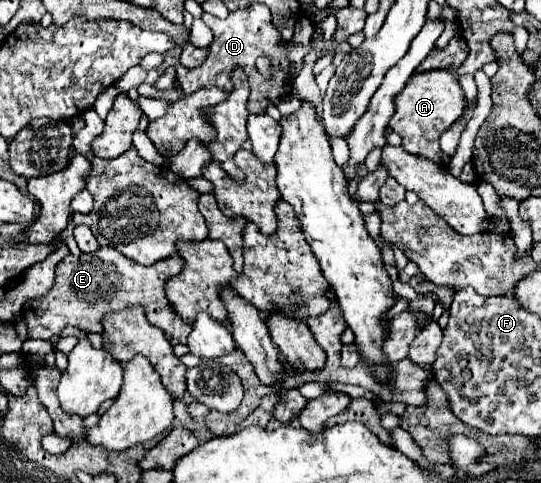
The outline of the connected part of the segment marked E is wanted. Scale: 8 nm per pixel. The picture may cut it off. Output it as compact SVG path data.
M100 247L94 253L80 253L80 255L72 255L70 253L68 257L64 257L58 263L58 267L56 267L56 281L54 281L54 287L48 291L48 295L44 295L40 299L34 299L34 301L28 301L24 305L24 309L22 309L24 319L28 323L30 339L44 339L44 341L48 341L52 335L58 335L64 327L80 327L86 333L100 333L102 335L102 319L104 319L106 313L116 313L116 311L122 311L126 307L132 307L136 303L136 305L142 305L148 321L154 323L156 327L160 327L164 331L166 339L172 345L186 343L188 331L192 327L180 319L180 315L172 309L172 305L168 303L168 299L164 295L164 283L172 275L178 275L182 269L184 269L184 259L180 259L180 257L162 259L162 261L150 265L150 267L144 267L144 265L138 265L136 261L120 255L120 251L116 251L116 247Z

